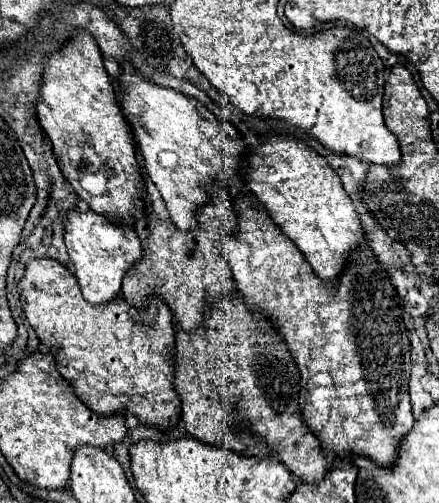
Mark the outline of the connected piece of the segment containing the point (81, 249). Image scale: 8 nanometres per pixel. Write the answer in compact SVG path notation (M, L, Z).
M74 210L66 216L66 248L74 266L74 276L80 282L82 296L94 306L108 304L118 298L122 278L140 260L142 246L136 232L128 226L116 226L96 212Z

